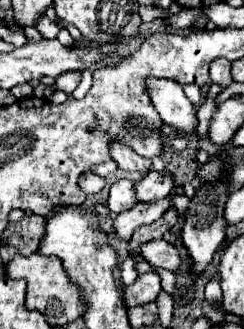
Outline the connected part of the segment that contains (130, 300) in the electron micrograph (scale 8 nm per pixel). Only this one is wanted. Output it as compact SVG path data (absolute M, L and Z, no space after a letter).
M155 272L139 274L133 286L125 286L125 306L143 306L149 302L155 302L157 294L161 292L161 278Z

